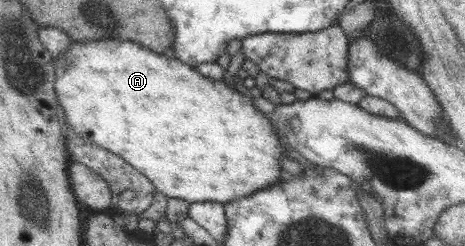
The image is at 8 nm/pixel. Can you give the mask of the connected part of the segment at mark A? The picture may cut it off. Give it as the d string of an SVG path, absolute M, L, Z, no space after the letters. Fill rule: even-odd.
M92 40L92 42L72 42L66 52L60 53L53 59L55 81L53 89L57 96L57 102L62 107L65 123L69 132L76 133L82 138L91 140L96 146L108 150L115 156L122 158L131 168L138 170L146 179L150 180L154 191L167 198L178 198L188 202L217 202L223 205L230 200L236 200L240 196L250 196L252 192L258 192L260 188L270 188L282 179L286 178L280 170L280 161L286 157L286 153L280 149L277 134L270 124L268 114L258 110L252 103L250 95L242 95L235 89L228 87L223 80L210 80L202 78L196 69L184 64L177 58L166 58L160 54L154 54L134 42L126 40Z

